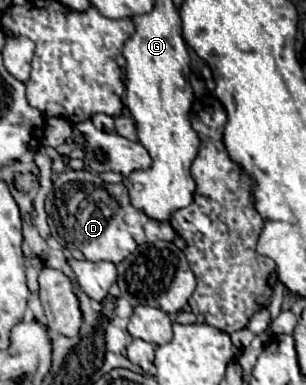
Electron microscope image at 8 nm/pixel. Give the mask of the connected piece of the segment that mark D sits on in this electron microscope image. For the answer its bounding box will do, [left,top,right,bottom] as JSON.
[45,169,175,263]

